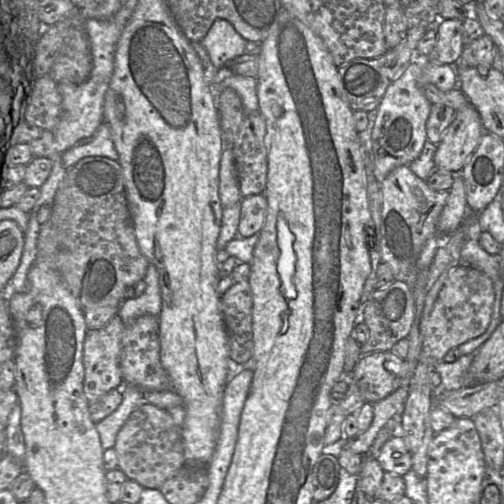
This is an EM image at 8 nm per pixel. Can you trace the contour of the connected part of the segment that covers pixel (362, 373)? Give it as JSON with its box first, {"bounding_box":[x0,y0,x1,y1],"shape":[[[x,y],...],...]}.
{"bounding_box":[350,351,400,404],"shape":[[[375,351],[362,356],[350,375],[365,402],[374,404],[389,396],[400,380],[384,366],[385,353]]]}

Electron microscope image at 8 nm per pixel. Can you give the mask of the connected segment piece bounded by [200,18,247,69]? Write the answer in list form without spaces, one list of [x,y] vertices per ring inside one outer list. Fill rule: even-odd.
[[[217,18],[200,43],[206,49],[213,66],[220,69],[245,53],[247,41],[229,21]]]

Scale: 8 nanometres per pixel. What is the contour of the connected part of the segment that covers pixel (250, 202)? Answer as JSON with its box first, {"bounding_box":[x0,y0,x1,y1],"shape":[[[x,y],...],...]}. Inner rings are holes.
{"bounding_box":[238,193,267,238],"shape":[[[263,193],[245,196],[240,201],[238,236],[247,238],[261,231],[267,213],[267,199]]]}

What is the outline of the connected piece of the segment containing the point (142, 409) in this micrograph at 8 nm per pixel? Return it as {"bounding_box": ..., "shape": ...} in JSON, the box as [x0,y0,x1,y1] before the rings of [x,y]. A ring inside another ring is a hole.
{"bounding_box":[114,403,186,489],"shape":[[[144,403],[134,411],[117,435],[114,449],[118,468],[143,488],[159,489],[186,464],[181,425],[166,410]]]}

